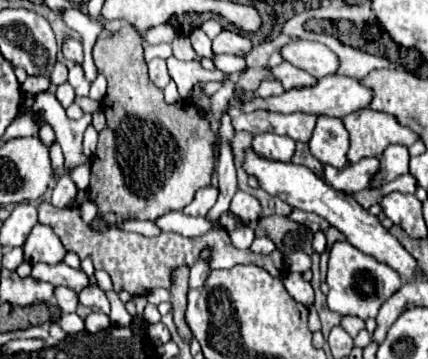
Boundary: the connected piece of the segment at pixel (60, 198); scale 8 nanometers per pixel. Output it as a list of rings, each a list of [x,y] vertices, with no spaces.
[[[64,175],[58,183],[56,183],[56,187],[54,187],[54,193],[52,193],[52,205],[54,207],[72,207],[74,203],[76,203],[76,183],[68,177],[68,175]]]

